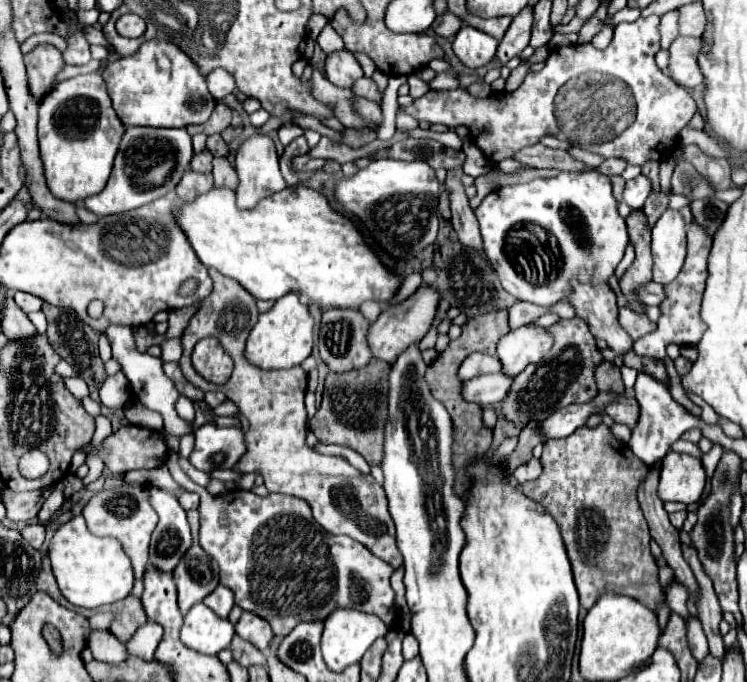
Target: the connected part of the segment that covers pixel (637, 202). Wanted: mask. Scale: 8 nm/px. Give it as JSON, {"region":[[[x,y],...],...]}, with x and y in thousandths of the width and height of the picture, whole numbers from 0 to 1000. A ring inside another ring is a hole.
{"region":[[[855,255],[853,261],[839,267],[839,276],[834,282],[834,293],[845,305],[861,305],[869,284],[871,284],[871,264],[863,255]]]}

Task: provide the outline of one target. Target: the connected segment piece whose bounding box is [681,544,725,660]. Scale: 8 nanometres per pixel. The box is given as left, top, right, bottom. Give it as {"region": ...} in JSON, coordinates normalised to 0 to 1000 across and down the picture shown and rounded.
{"region":[[[912,798],[912,804],[914,804],[914,818],[922,824],[922,830],[928,836],[928,845],[933,850],[933,859],[936,859],[933,900],[936,900],[936,909],[941,915],[944,933],[949,938],[949,953],[952,953],[954,962],[968,968],[971,950],[968,950],[968,935],[963,930],[963,912],[968,906],[968,897],[965,897],[963,883],[960,883],[960,871],[954,865],[954,853],[944,842],[941,827],[933,818],[933,806],[928,801],[920,801],[920,798]]]}

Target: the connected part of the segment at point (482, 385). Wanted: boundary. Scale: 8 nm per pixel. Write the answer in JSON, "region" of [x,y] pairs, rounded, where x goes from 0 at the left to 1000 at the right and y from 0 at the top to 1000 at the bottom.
{"region":[[[673,545],[639,551],[639,554],[620,560],[620,581],[628,589],[644,592],[647,598],[660,595],[681,578],[684,560],[687,560],[687,554],[679,554],[679,548],[673,548]]]}

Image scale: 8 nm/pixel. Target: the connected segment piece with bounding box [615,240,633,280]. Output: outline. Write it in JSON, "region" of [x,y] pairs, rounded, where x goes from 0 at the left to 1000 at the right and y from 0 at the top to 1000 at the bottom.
{"region":[[[842,352],[842,358],[837,367],[837,378],[829,384],[829,390],[826,390],[826,396],[823,396],[823,408],[826,408],[826,411],[834,408],[834,402],[837,402],[839,393],[845,390],[845,384],[847,384],[847,359]]]}

